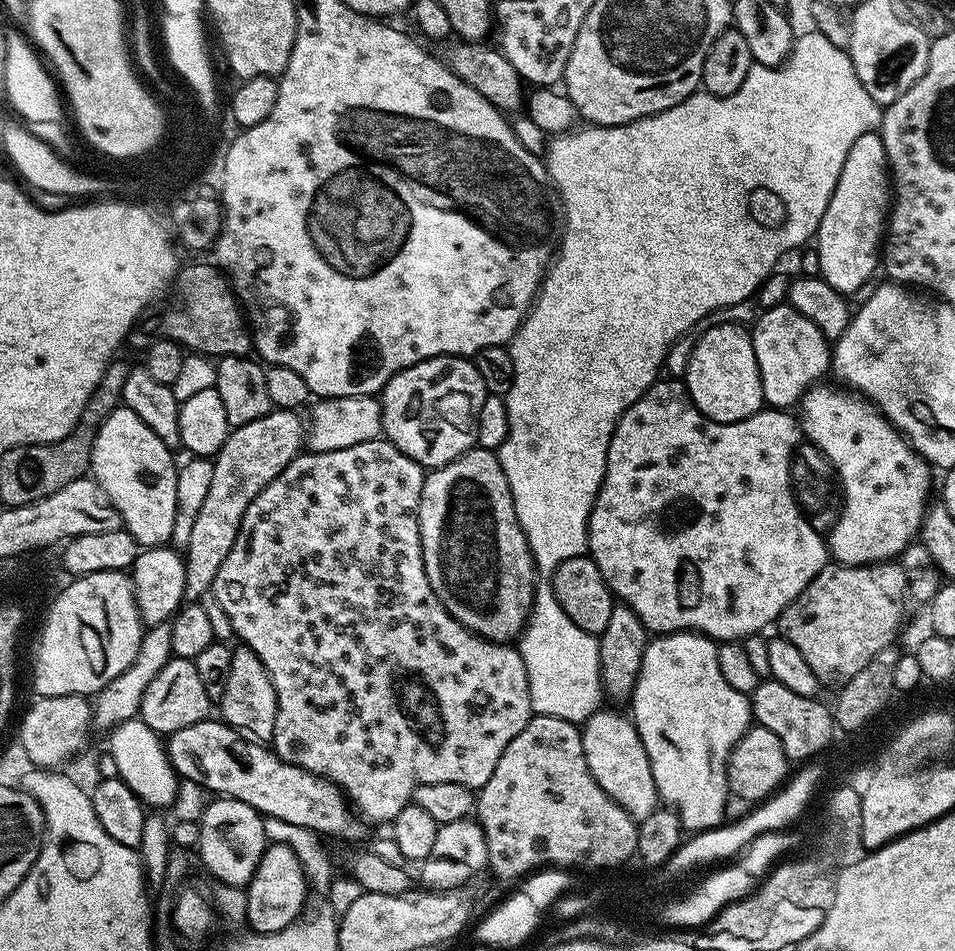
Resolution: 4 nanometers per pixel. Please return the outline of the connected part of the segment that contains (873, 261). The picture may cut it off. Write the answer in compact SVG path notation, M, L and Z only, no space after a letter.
M879 131L867 132L850 146L850 154L846 154L846 162L842 162L842 174L838 174L838 186L834 186L834 194L830 198L830 206L826 206L826 214L822 214L822 222L814 237L814 251L818 254L820 276L834 290L845 294L853 294L863 283L871 281L878 272L882 260L882 245L886 235L886 225L890 219L890 169L886 158L886 146Z

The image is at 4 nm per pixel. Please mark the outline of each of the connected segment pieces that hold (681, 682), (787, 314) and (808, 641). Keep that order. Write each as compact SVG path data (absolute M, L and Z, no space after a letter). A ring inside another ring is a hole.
M665 632L656 634L644 646L636 685L630 697L630 719L636 725L650 758L654 786L661 801L676 813L681 829L701 833L725 823L724 811L730 801L728 753L747 734L753 723L752 702L745 693L734 690L722 678L718 667L717 641L700 632Z
M785 302L763 309L755 317L750 331L754 358L758 358L758 370L762 378L762 394L769 409L788 410L793 407L791 404L799 405L805 392L829 375L833 345L810 318L798 314L791 304Z
M881 562L878 564L838 564L829 563L798 594L790 606L780 615L778 621L779 635L794 642L802 653L802 658L810 665L810 670L820 679L821 685L836 684L842 686L874 659L884 648L893 647L896 635L900 632L900 623L904 620L904 596L910 592L910 576L904 573L900 562Z

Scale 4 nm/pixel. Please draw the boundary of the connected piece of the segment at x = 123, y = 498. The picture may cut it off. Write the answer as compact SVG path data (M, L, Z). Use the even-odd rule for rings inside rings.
M123 406L112 411L96 430L96 440L92 444L91 479L95 480L106 498L110 498L112 505L120 511L123 527L135 538L141 549L159 548L172 539L178 469L177 462L172 461L172 454L173 449L134 410Z

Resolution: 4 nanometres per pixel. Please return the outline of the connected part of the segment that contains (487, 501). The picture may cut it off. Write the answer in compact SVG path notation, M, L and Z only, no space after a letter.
M473 446L468 451L461 454L456 460L444 464L441 468L433 468L425 475L422 486L422 498L418 506L418 530L422 538L422 562L426 566L426 578L430 578L430 586L442 602L442 606L462 626L469 628L474 635L480 636L483 640L493 640L495 644L506 644L515 641L520 633L524 631L524 626L528 622L528 613L532 610L532 598L536 594L538 587L538 569L536 561L532 558L532 551L526 542L526 534L518 522L518 514L514 510L514 498L510 494L510 486L506 474L500 465L500 457L491 448L481 448Z

